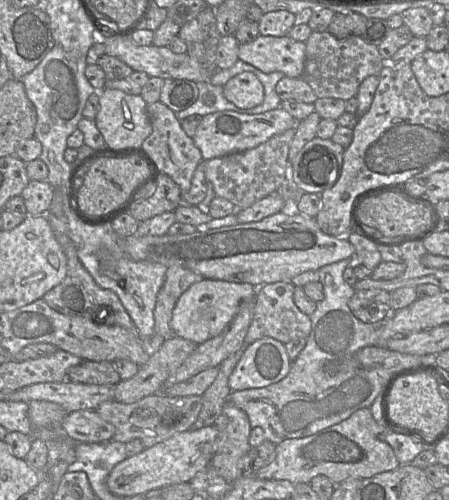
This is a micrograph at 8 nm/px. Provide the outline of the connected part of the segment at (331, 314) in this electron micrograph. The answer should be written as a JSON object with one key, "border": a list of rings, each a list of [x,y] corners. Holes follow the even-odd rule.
{"border":[[[356,255],[318,269],[319,282],[323,285],[324,299],[317,303],[315,311],[310,316],[311,332],[300,354],[291,362],[288,374],[279,382],[269,386],[231,391],[228,396],[229,402],[247,414],[252,428],[263,429],[267,441],[278,444],[287,439],[304,438],[316,434],[344,421],[359,409],[370,408],[381,393],[389,370],[363,368],[354,359],[358,350],[367,346],[377,346],[379,328],[383,321],[363,323],[352,314],[348,307],[348,301],[355,293],[355,289],[343,280],[343,272],[353,259],[356,259]],[[330,363],[341,364],[339,371],[336,373],[327,372],[326,365]]]}

